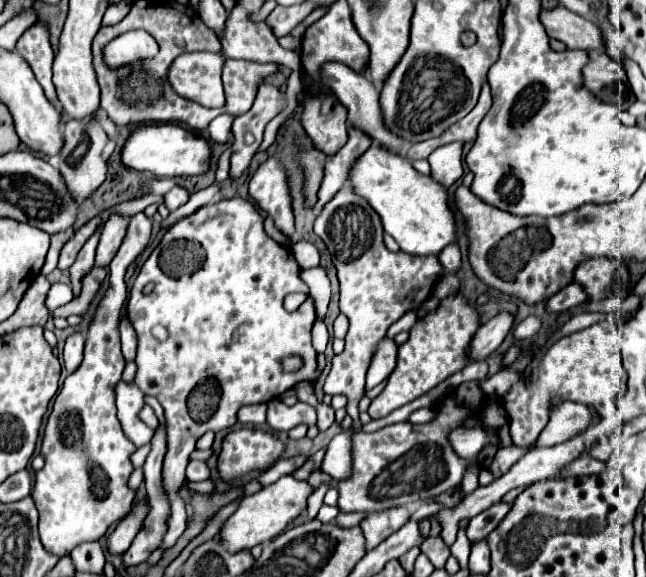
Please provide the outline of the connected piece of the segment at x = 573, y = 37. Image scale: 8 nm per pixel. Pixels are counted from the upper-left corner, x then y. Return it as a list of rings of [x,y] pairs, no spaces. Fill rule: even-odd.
[[[555,7],[551,11],[543,9],[541,23],[549,37],[563,41],[569,49],[603,49],[605,47],[605,35],[601,27],[565,7]]]

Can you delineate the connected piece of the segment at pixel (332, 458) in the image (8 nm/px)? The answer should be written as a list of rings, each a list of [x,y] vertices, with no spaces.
[[[343,187],[335,195],[335,199],[331,199],[331,203],[327,203],[327,207],[323,207],[323,211],[319,213],[319,217],[315,219],[315,233],[325,241],[327,249],[329,249],[329,253],[333,257],[333,265],[337,267],[337,277],[339,277],[339,283],[341,283],[339,309],[349,319],[349,331],[345,335],[345,349],[339,355],[333,357],[333,365],[331,365],[331,371],[329,371],[329,375],[325,379],[325,387],[323,389],[325,389],[325,395],[345,395],[349,399],[349,403],[347,403],[347,415],[353,419],[351,429],[343,431],[341,435],[335,435],[331,439],[321,469],[327,471],[335,481],[347,481],[351,477],[351,473],[353,473],[351,439],[361,429],[359,401],[365,397],[365,373],[369,369],[369,361],[371,361],[373,349],[385,337],[385,333],[387,333],[387,329],[389,329],[391,323],[395,323],[407,311],[417,309],[429,297],[431,287],[435,285],[435,281],[441,275],[441,265],[439,265],[437,257],[419,259],[419,257],[407,255],[403,251],[391,253],[385,247],[385,243],[383,243],[383,225],[379,221],[379,215],[367,203],[367,199],[361,199],[361,195],[357,195],[357,193],[351,191],[351,187]]]

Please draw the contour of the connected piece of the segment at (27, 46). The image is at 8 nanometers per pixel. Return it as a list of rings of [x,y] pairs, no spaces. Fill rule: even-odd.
[[[35,23],[31,25],[17,41],[17,53],[29,63],[29,67],[33,69],[37,81],[41,83],[41,87],[45,89],[47,99],[51,99],[51,103],[55,103],[55,107],[59,107],[57,95],[55,95],[55,87],[51,83],[51,63],[53,63],[53,51],[51,51],[51,43],[49,43],[49,33],[47,27],[43,23]]]

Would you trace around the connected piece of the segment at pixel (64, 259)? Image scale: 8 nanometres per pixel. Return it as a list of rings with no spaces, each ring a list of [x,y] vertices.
[[[101,215],[93,217],[91,221],[87,221],[83,227],[79,227],[79,229],[65,241],[65,245],[61,247],[61,255],[59,255],[59,265],[57,265],[59,269],[69,269],[71,263],[75,263],[77,253],[81,251],[81,247],[85,245],[85,241],[97,231],[99,223],[101,223]]]

